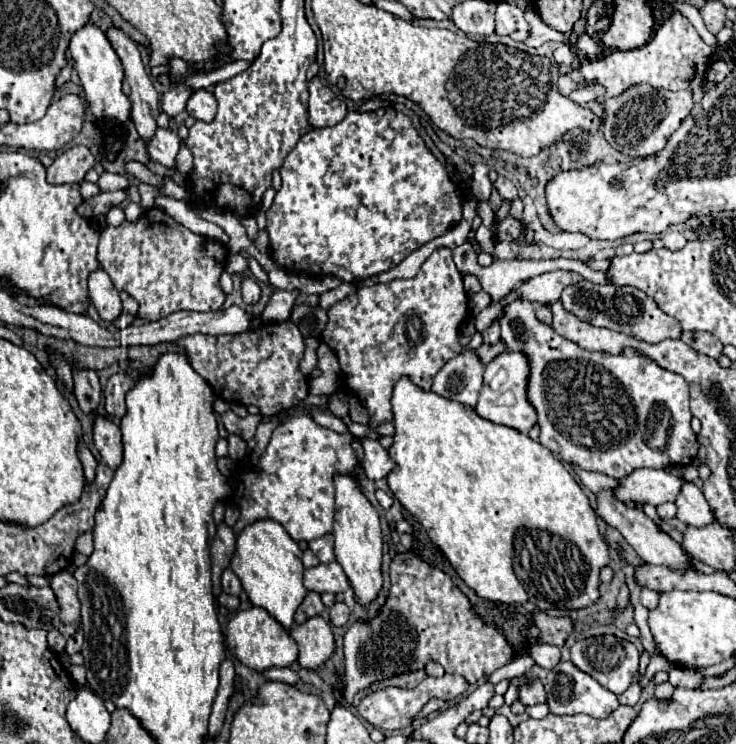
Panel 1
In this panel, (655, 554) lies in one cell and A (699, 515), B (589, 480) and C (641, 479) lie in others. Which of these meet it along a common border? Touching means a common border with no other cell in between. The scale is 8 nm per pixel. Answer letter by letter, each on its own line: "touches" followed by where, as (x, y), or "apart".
A: apart
B: touches (603, 489)
C: touches (618, 497)

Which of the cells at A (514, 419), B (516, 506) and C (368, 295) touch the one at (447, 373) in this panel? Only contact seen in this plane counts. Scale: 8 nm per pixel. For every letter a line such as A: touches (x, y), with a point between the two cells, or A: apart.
A: touches (480, 388)
B: touches (452, 399)
C: touches (443, 367)

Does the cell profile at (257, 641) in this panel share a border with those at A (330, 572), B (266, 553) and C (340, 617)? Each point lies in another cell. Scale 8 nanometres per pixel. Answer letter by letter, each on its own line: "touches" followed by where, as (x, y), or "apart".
A: apart
B: touches (272, 617)
C: apart

